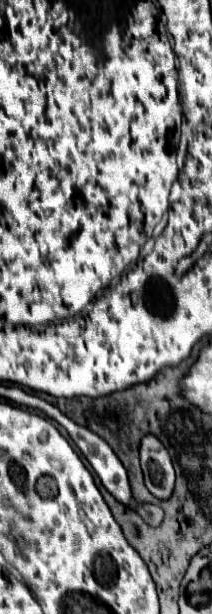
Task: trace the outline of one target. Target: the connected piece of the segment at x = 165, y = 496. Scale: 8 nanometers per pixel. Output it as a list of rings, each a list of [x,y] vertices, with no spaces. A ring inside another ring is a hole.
[[[145,436],[141,442],[141,468],[147,490],[159,500],[169,500],[175,488],[175,470],[167,450],[155,436]]]

